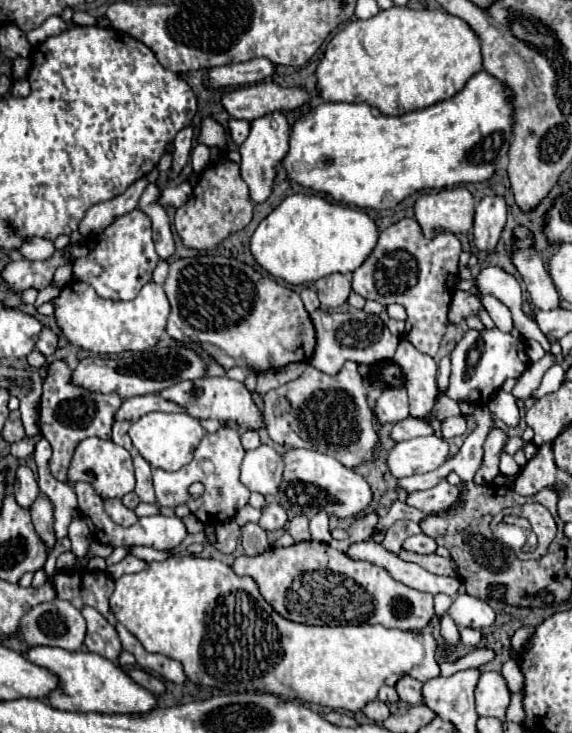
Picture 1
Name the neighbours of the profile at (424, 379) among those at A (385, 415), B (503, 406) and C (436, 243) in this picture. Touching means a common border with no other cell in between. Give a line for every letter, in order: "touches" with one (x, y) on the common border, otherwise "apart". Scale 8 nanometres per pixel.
A: touches (407, 401)
B: apart
C: touches (416, 348)

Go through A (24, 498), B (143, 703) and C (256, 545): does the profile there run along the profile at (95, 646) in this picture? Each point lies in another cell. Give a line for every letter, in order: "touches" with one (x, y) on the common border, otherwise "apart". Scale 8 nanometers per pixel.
A: apart
B: touches (100, 655)
C: apart

